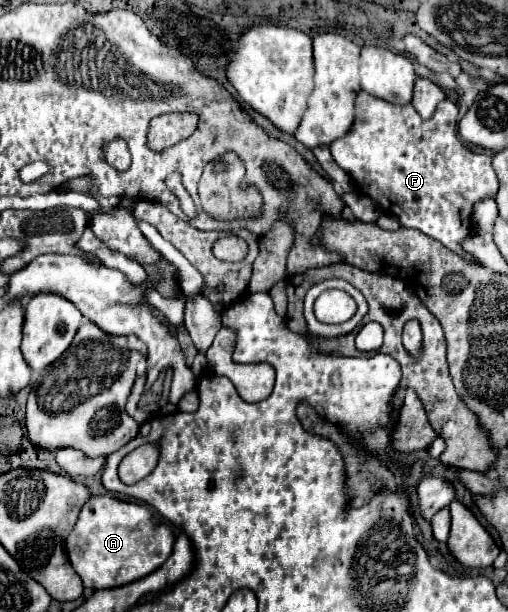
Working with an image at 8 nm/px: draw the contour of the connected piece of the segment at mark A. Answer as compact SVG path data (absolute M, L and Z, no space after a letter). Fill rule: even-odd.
M103 495L91 497L83 505L79 521L65 543L67 555L71 555L69 561L83 585L89 589L111 589L157 571L171 555L175 535L167 523L153 517L149 507Z

